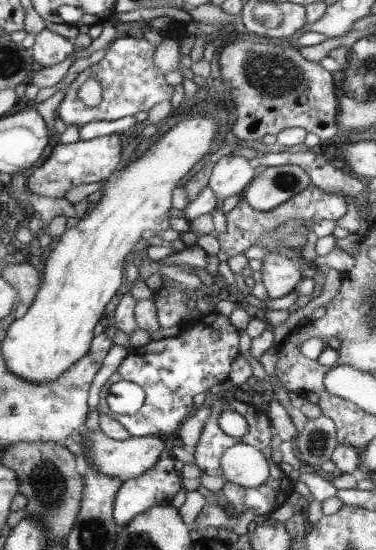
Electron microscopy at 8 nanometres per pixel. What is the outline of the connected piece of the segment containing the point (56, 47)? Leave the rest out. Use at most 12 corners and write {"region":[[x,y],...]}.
{"region":[[45,28],[32,50],[39,67],[66,60],[71,40]]}

